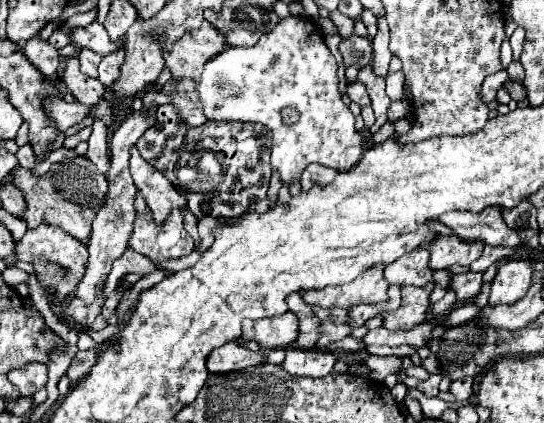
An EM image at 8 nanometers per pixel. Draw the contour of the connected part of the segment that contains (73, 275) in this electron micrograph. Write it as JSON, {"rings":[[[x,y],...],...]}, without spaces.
{"rings":[[[27,231],[17,245],[17,259],[31,261],[35,255],[69,267],[69,275],[55,287],[55,301],[67,301],[85,273],[87,247],[65,231]]]}

